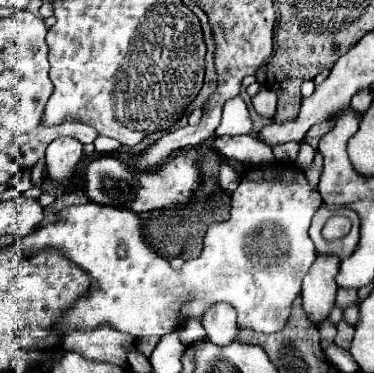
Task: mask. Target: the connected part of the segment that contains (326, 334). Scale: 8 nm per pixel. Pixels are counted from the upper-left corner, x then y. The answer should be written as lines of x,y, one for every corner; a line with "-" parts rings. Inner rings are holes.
324,321
324,325
320,327
320,343
322,343
322,349
328,349
330,345
334,345
334,335
336,335
336,327
330,321

